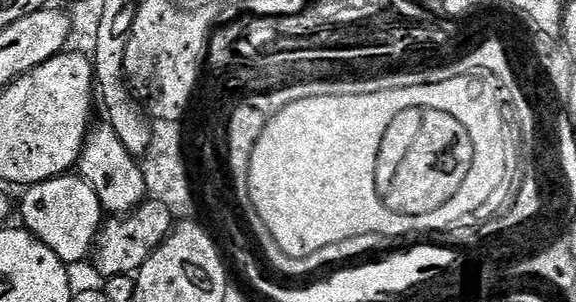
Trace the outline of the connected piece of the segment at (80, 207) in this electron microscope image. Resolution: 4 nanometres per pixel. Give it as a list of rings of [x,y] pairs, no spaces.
[[[64,175],[43,181],[39,185],[26,186],[23,202],[18,202],[17,213],[23,216],[22,228],[32,233],[41,243],[45,243],[63,262],[74,267],[78,261],[88,260],[95,244],[95,237],[99,234],[100,228],[105,220],[105,210],[97,199],[93,187],[78,175]]]

